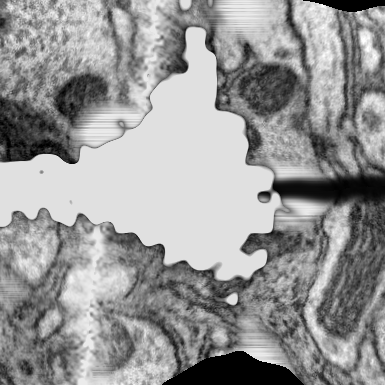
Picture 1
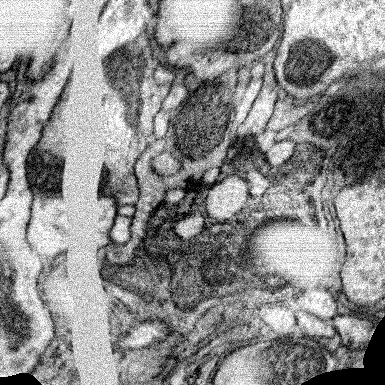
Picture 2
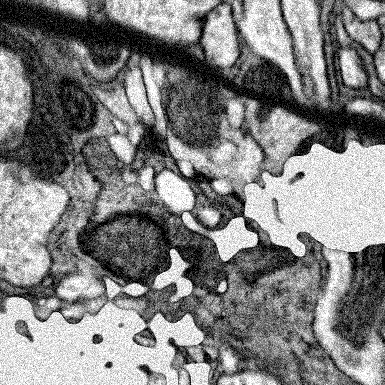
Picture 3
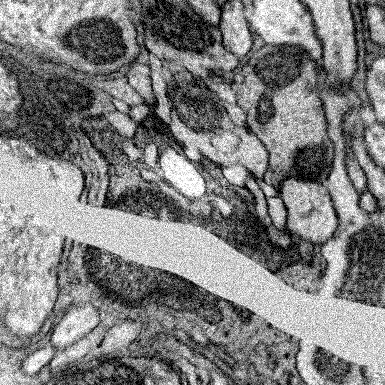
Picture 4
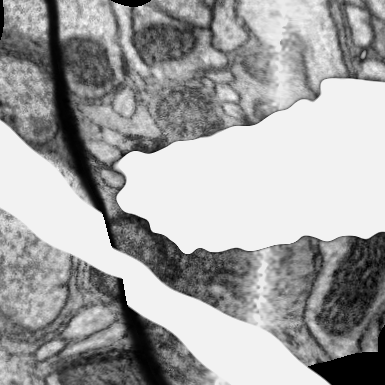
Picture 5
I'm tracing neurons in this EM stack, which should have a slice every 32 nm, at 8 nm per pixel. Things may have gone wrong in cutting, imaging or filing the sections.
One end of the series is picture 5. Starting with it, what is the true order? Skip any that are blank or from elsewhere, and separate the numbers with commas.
5, 1, 4, 3, 2

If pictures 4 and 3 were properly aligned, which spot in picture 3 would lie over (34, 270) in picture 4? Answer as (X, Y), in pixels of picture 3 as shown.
(24, 246)

